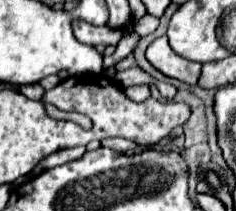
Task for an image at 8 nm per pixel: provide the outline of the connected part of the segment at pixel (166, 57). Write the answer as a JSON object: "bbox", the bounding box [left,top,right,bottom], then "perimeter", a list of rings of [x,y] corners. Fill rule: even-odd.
{"bbox":[147,37,201,85],"perimeter":[[[159,37],[155,39],[149,47],[147,47],[147,59],[149,63],[161,71],[167,77],[179,79],[187,85],[197,85],[199,75],[201,75],[201,63],[193,63],[185,57],[179,57],[167,43],[167,37]]]}

